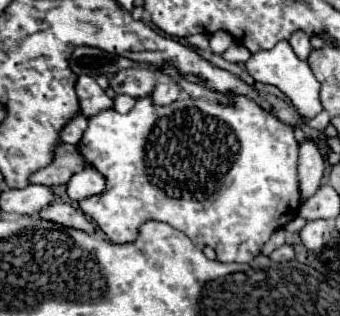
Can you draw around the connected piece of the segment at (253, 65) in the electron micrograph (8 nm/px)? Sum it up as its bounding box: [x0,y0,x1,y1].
[246,42,322,118]

